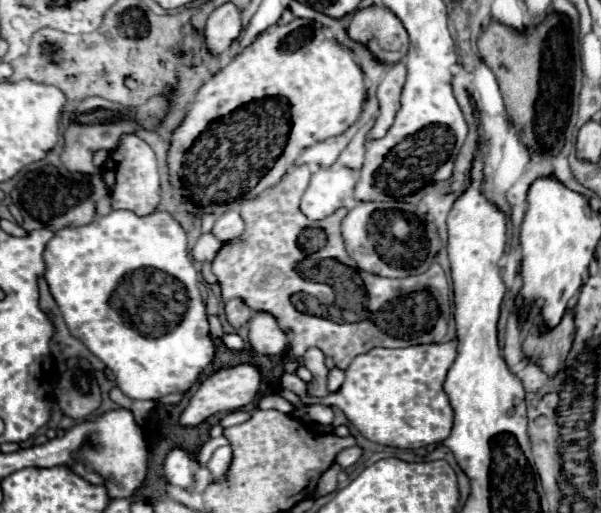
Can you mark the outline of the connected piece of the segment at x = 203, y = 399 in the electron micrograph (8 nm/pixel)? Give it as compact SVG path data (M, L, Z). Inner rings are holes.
M236 365L232 369L220 369L208 379L200 383L196 393L190 397L186 409L180 415L180 425L182 427L196 427L202 421L206 421L210 415L220 413L220 411L236 411L246 405L250 405L258 393L260 387L260 373L252 365Z

